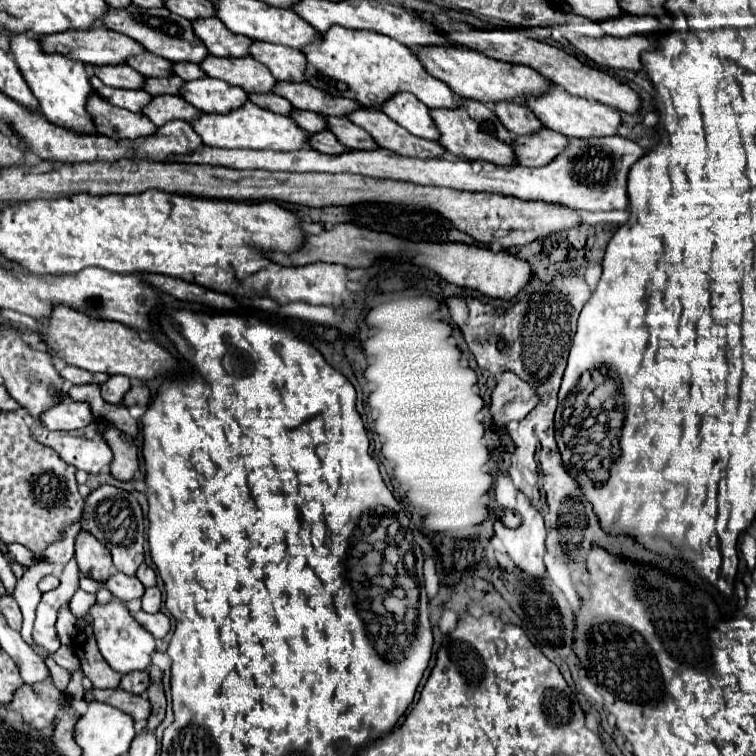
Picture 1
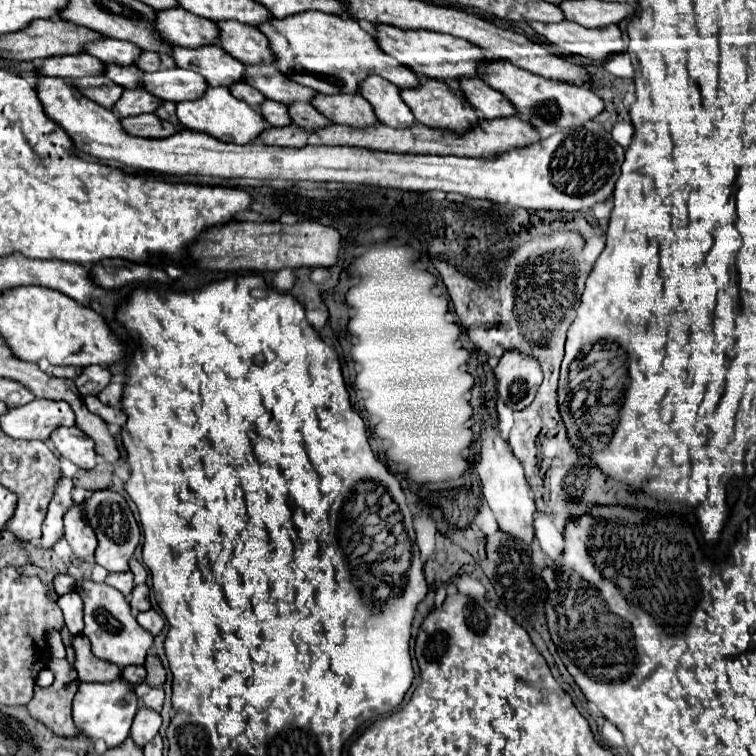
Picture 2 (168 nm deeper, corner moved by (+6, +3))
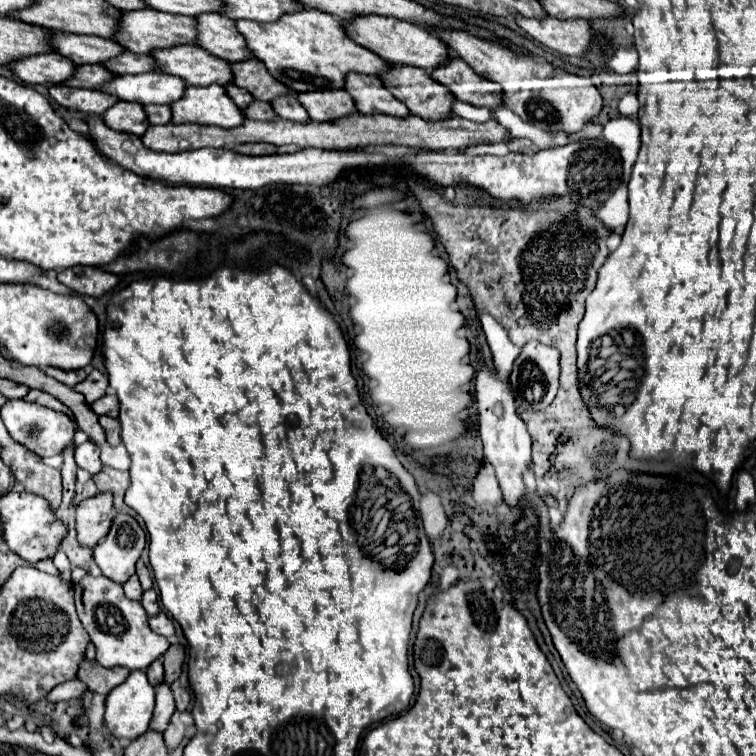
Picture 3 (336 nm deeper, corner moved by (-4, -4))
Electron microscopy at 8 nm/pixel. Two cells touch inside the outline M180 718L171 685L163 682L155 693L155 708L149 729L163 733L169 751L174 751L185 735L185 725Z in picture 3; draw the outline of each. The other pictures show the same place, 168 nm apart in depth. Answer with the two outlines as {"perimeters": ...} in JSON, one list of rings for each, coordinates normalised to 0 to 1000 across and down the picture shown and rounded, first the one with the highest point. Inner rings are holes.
{"perimeters":[[[[216,902],[214,907],[209,910],[208,917],[205,917],[205,937],[197,964],[217,970],[217,966],[222,962],[225,951],[228,951],[228,946],[230,946],[230,940],[233,939],[226,906]]],[[[230,940],[230,946],[228,946],[222,962],[217,966],[216,974],[224,993],[230,993],[230,991],[238,985],[245,972],[245,959],[238,950],[238,940]]]]}

